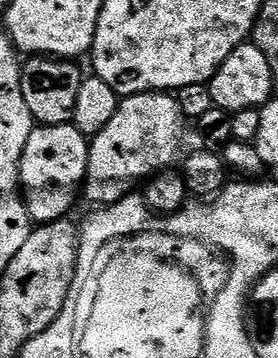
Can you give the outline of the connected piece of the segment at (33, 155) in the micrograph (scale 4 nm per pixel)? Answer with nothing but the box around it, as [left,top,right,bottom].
[20,125,89,223]

